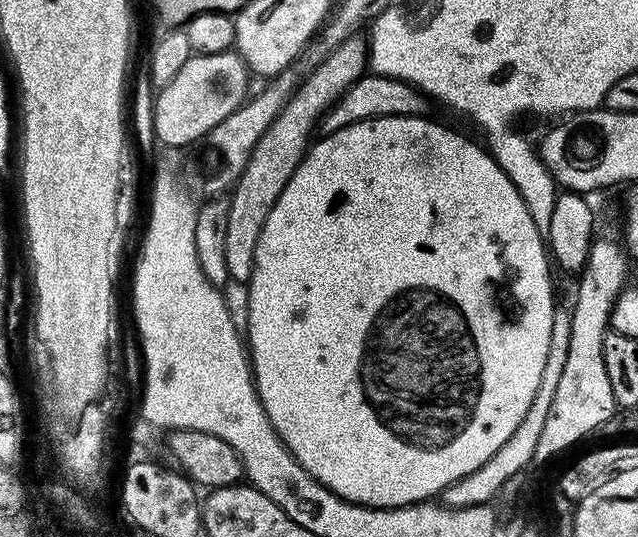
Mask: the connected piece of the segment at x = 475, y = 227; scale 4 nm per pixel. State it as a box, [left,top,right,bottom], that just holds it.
[246,115,558,509]

